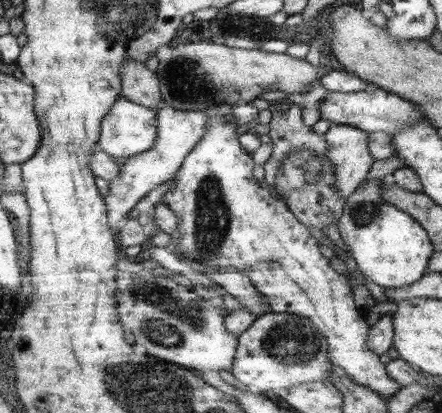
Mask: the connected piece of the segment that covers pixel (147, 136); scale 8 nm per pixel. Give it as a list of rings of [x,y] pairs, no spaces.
[[[120,97],[111,107],[110,113],[103,119],[103,131],[99,137],[97,149],[108,152],[116,159],[127,159],[140,155],[155,145],[158,137],[158,114],[152,108],[144,107],[133,100]]]

